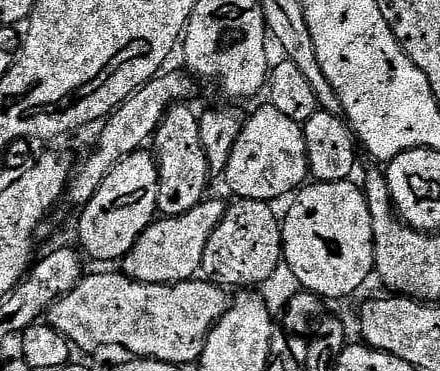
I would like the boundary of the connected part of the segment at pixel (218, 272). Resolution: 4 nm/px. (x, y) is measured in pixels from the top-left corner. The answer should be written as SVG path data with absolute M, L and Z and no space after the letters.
M236 199L234 203L221 218L217 230L213 230L205 246L201 269L202 275L210 283L227 290L263 284L284 263L283 230L280 217L275 217L275 212L271 209L274 207L265 200Z

